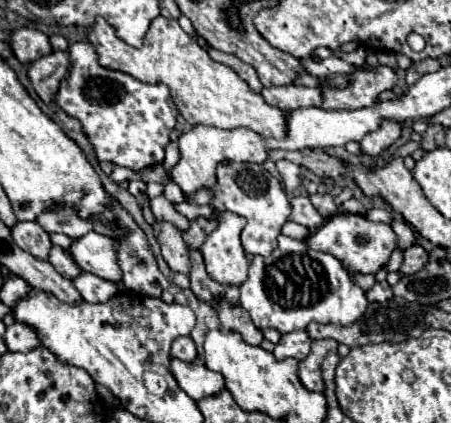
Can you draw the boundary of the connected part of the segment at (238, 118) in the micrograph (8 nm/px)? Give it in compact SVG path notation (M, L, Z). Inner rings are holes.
M156 17L146 33L144 45L140 49L130 47L124 39L116 35L116 29L106 23L106 19L96 19L88 41L96 47L100 63L108 69L120 69L142 83L164 83L170 87L172 99L190 125L210 125L220 129L246 127L262 137L286 137L286 115L288 111L278 105L264 101L260 93L254 93L250 85L230 67L216 63L210 55L192 41L178 21Z

